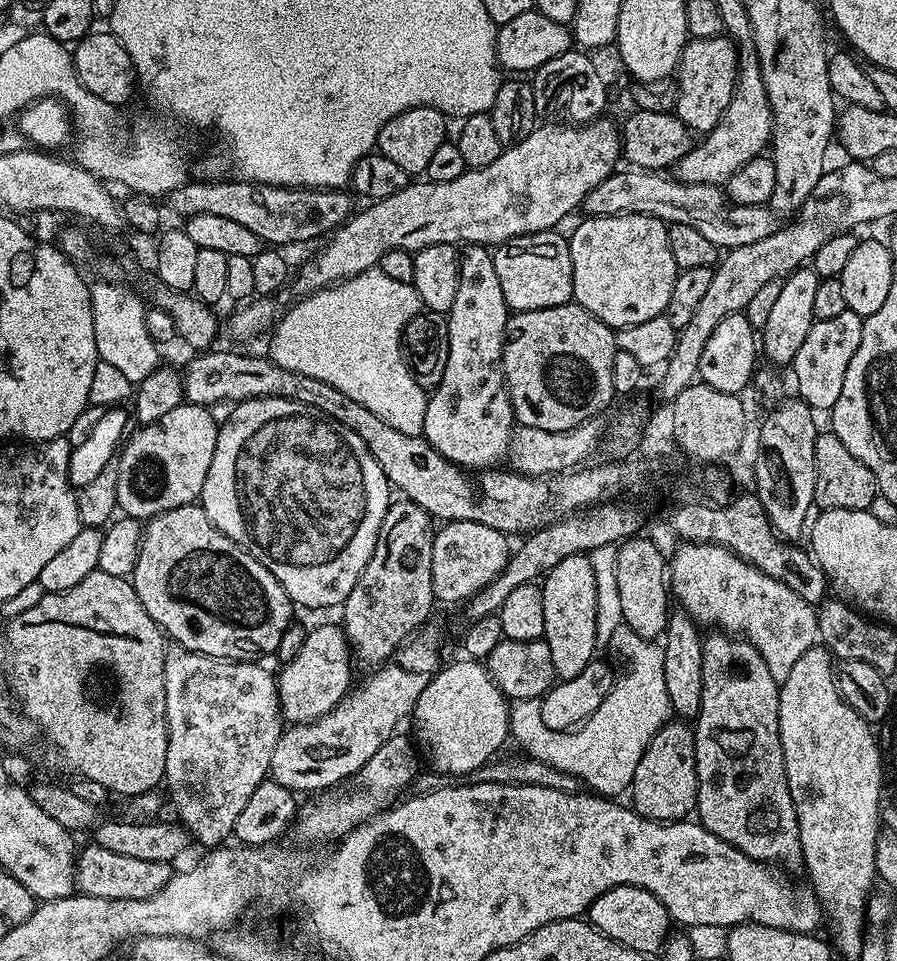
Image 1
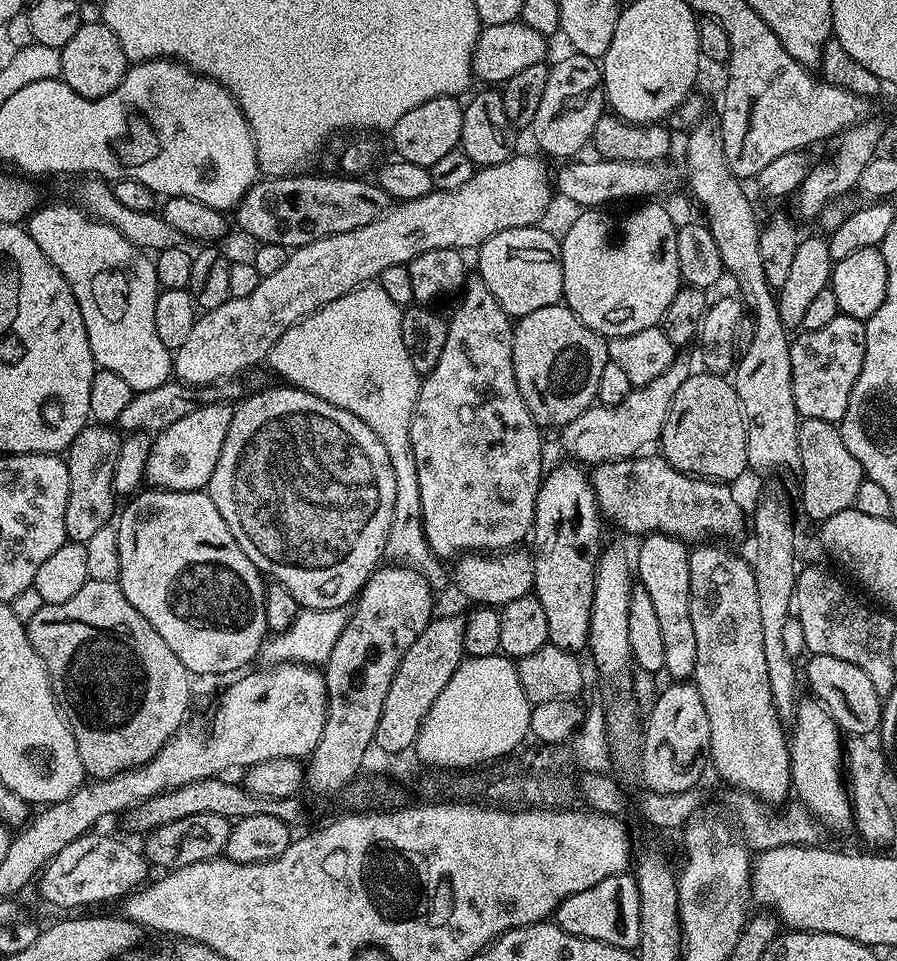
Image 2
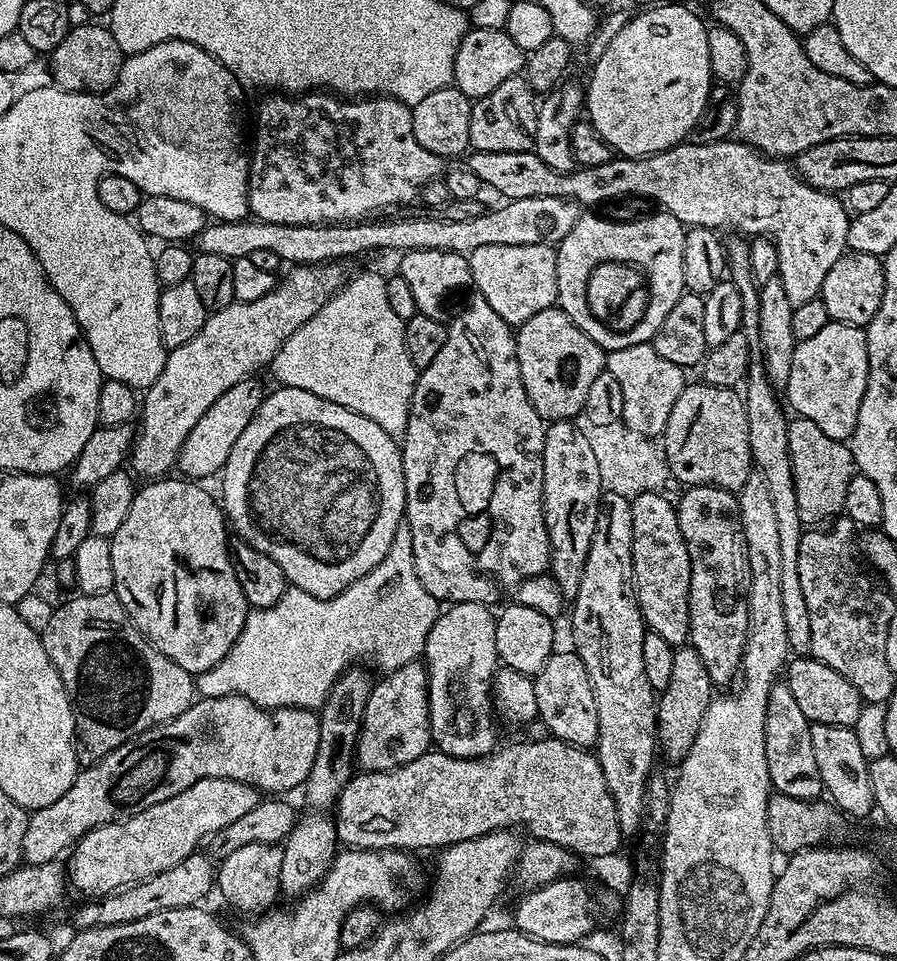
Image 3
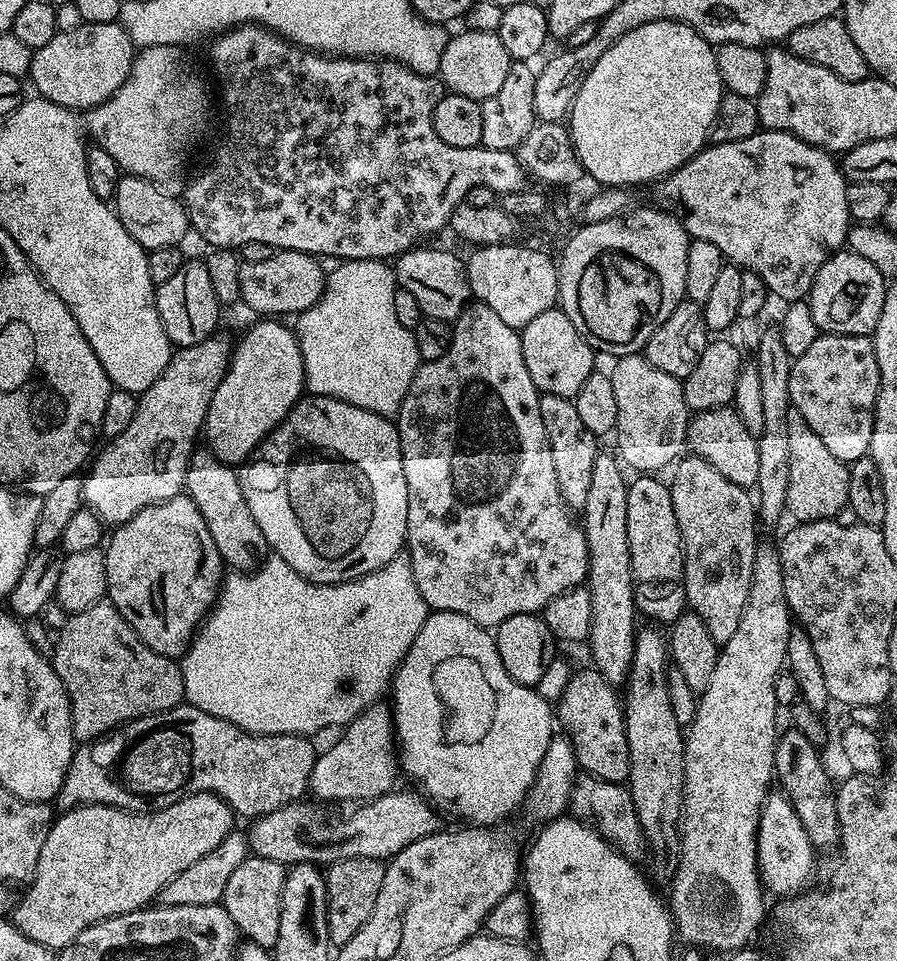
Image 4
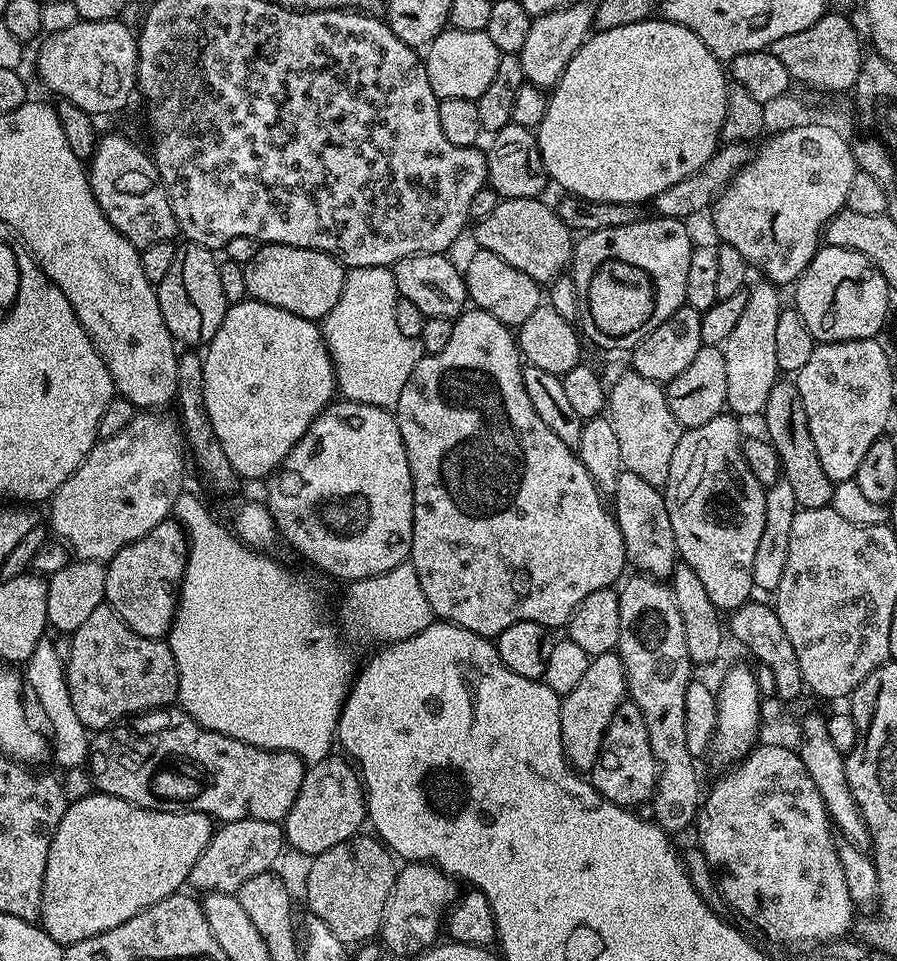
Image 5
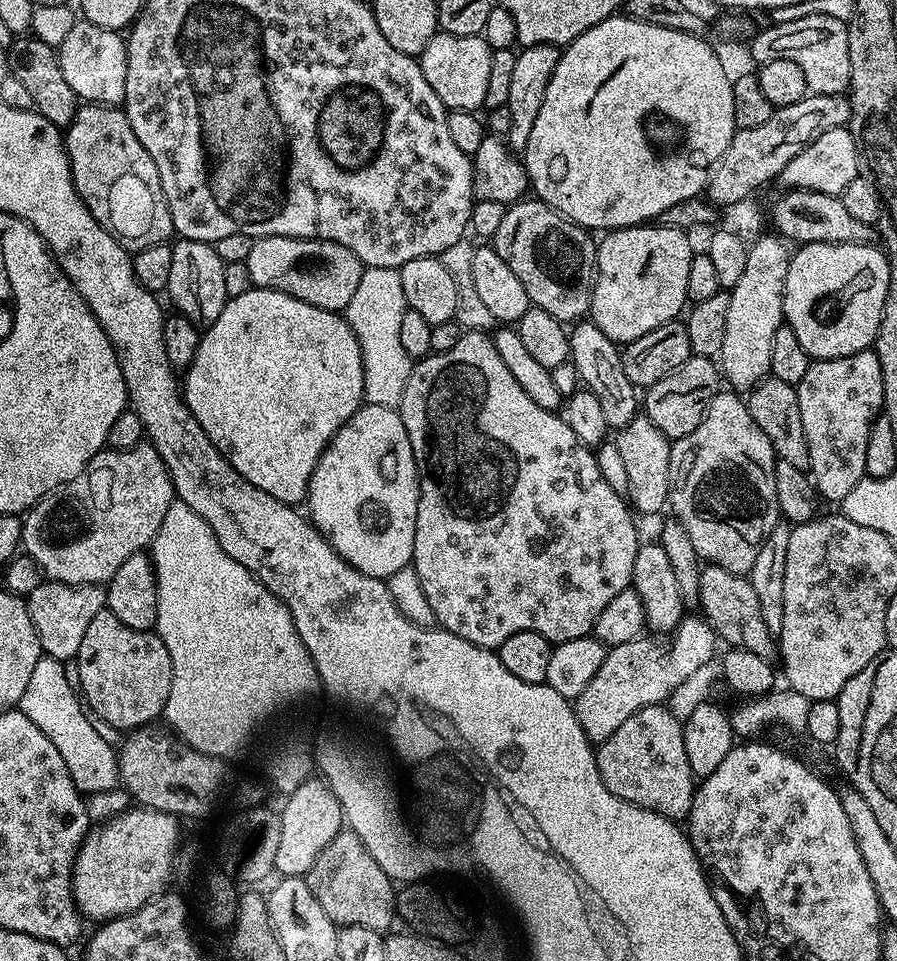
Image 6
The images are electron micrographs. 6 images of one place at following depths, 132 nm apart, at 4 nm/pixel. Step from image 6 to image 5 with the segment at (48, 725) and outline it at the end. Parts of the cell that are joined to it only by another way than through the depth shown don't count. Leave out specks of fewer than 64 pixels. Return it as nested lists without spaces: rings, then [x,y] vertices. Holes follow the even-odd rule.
[[[49,637],[39,640],[28,660],[24,663],[24,680],[27,689],[38,700],[38,704],[48,720],[51,732],[48,732],[50,754],[62,766],[61,769],[79,768],[87,761],[88,745],[90,743],[89,729],[78,722],[74,708],[70,702],[68,681],[64,677],[66,667],[63,655],[50,642]]]

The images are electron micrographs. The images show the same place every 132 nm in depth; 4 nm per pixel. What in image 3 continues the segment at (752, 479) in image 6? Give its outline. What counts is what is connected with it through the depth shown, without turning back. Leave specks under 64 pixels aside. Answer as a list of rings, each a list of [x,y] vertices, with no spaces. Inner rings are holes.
[[[705,484],[689,487],[676,504],[680,516],[682,538],[690,550],[690,647],[695,650],[713,685],[731,685],[741,675],[744,663],[744,644],[748,641],[748,547],[740,521],[737,493]]]

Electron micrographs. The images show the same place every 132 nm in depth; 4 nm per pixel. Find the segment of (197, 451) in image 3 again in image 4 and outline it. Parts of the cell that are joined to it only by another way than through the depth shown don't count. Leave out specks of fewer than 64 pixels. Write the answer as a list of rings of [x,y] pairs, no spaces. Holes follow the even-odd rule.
[[[260,318],[255,321],[257,324],[252,324],[244,332],[244,337],[239,341],[235,341],[232,350],[232,362],[228,366],[228,373],[222,378],[222,382],[214,390],[214,398],[210,402],[210,410],[206,414],[204,419],[204,426],[202,429],[203,435],[206,437],[208,435],[208,441],[206,441],[207,447],[214,453],[215,456],[223,464],[231,464],[233,466],[239,466],[248,459],[249,456],[255,452],[256,447],[270,435],[270,433],[275,429],[279,428],[285,418],[290,414],[290,410],[295,406],[295,404],[302,399],[306,392],[306,385],[304,383],[304,363],[302,362],[302,350],[300,349],[300,344],[296,340],[295,331],[291,327],[288,328],[287,323],[281,322],[276,318]]]

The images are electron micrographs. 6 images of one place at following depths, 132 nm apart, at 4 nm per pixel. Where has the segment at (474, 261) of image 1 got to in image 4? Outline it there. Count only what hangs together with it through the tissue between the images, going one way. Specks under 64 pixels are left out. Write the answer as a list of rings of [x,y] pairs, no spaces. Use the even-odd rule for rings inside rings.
[[[476,302],[465,308],[464,312],[452,324],[452,341],[446,350],[446,354],[442,354],[442,358],[437,360],[429,360],[421,363],[420,368],[414,374],[414,378],[410,382],[410,390],[406,390],[406,398],[402,402],[398,413],[398,431],[400,433],[400,449],[402,450],[402,474],[406,474],[406,494],[408,495],[408,509],[406,510],[406,526],[408,527],[408,539],[406,541],[406,555],[412,560],[412,569],[414,570],[414,582],[418,582],[418,590],[422,594],[422,598],[428,604],[429,609],[438,612],[453,612],[454,614],[462,614],[466,618],[470,618],[478,626],[489,630],[499,628],[502,622],[506,622],[506,618],[514,618],[514,614],[540,614],[543,613],[551,600],[562,593],[568,592],[571,588],[579,588],[587,581],[588,578],[588,543],[584,537],[584,529],[579,523],[572,521],[573,513],[565,504],[562,494],[558,490],[558,477],[554,474],[554,454],[550,454],[550,438],[546,438],[546,426],[542,426],[542,410],[540,409],[541,392],[534,386],[534,382],[530,382],[530,370],[526,370],[526,358],[522,358],[522,342],[520,341],[520,332],[515,328],[506,326],[506,322],[502,322],[502,318],[498,318],[498,314],[494,314],[494,310],[490,310],[490,306]]]

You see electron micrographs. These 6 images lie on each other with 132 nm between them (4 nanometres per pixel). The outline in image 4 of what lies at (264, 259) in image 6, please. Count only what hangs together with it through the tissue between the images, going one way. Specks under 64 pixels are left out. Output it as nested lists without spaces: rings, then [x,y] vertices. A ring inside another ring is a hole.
[[[283,250],[273,251],[270,258],[265,258],[263,262],[243,262],[240,265],[238,274],[238,286],[240,287],[240,298],[243,307],[248,307],[250,311],[257,312],[255,315],[260,318],[289,318],[297,314],[310,310],[318,298],[322,298],[324,293],[324,282],[326,279],[326,268],[323,268],[321,261],[309,252],[286,252]]]

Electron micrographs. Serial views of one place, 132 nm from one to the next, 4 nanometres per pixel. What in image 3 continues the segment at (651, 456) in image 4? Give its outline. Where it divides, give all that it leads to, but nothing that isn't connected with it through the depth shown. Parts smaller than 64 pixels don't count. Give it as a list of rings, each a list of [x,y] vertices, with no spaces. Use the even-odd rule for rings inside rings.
[[[649,342],[607,353],[606,371],[614,374],[622,390],[623,427],[640,436],[663,437],[666,422],[670,422],[670,410],[674,410],[674,402],[678,402],[678,394],[682,394],[686,383],[685,369],[662,358]]]

